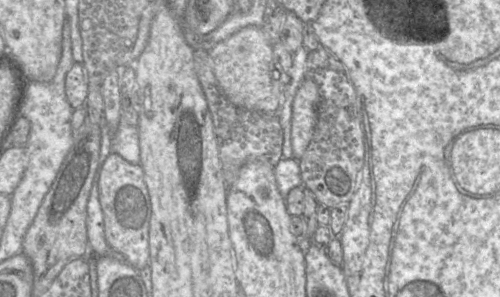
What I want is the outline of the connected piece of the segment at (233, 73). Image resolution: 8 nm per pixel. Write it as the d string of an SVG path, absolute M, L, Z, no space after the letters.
M248 26L209 50L213 72L224 96L233 105L265 114L276 114L283 105L279 79L273 78L272 47L261 27Z

